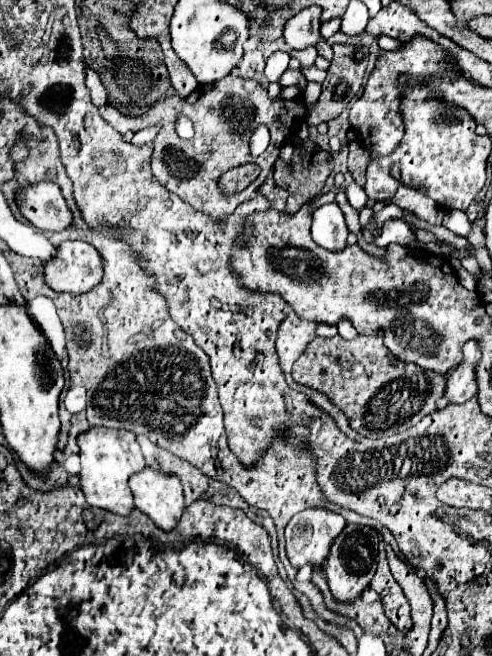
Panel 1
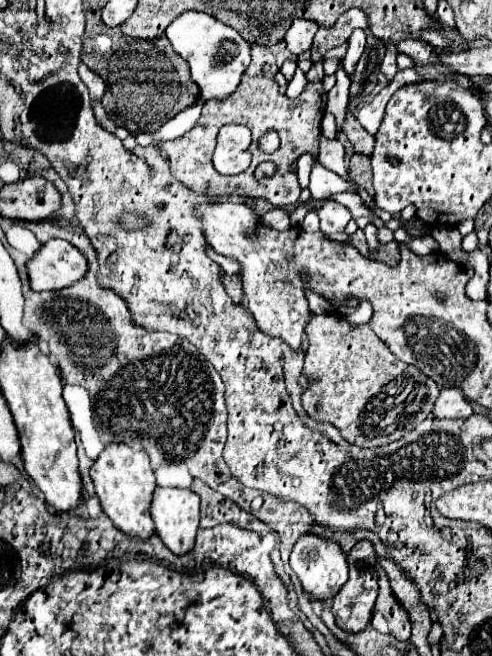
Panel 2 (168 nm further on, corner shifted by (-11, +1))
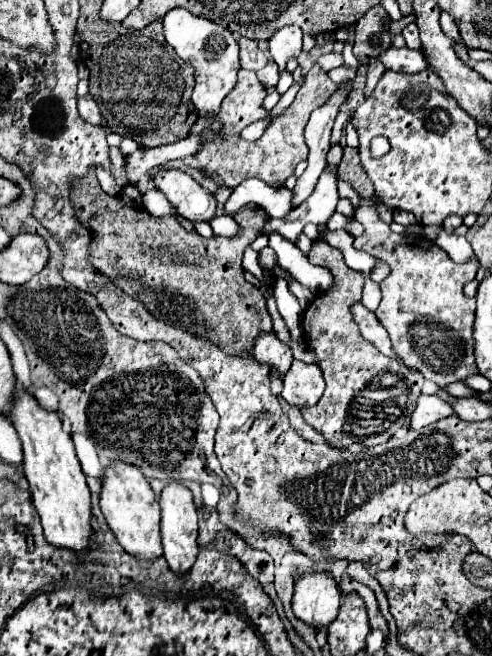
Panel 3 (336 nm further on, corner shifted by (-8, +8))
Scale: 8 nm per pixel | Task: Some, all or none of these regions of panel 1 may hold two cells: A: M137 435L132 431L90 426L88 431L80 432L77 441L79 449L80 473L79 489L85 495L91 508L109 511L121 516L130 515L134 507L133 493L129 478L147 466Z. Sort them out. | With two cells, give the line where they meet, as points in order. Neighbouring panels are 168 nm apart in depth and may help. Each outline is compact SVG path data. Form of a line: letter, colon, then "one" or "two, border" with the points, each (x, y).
A: one

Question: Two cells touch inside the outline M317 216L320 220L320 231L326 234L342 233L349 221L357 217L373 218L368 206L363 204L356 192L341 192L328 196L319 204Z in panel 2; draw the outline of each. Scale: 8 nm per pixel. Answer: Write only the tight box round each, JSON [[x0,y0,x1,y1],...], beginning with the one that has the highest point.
[[326,191,374,219],[316,200,352,235]]

